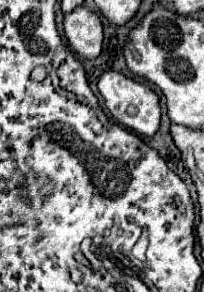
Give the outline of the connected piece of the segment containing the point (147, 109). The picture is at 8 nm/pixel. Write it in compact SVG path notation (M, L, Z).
M104 71L98 79L98 91L104 97L106 109L110 115L126 129L132 129L138 135L152 137L160 127L160 99L158 95L144 83L138 83L130 77L124 77L118 71Z

